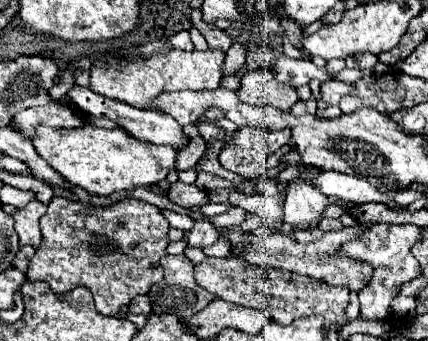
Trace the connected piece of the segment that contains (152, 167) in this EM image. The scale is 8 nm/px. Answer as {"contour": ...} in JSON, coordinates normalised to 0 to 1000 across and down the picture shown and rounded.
{"contour":[[[93,370],[75,405],[84,446],[164,540],[206,557],[210,569],[252,575],[294,551],[350,545],[388,522],[411,493],[416,446],[397,428],[360,428],[313,411],[290,375],[107,375]]]}

